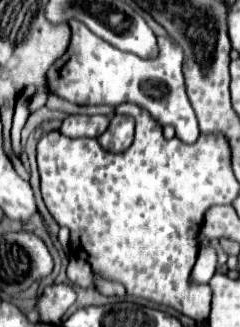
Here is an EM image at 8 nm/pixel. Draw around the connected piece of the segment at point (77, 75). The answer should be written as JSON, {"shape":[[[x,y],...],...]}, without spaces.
{"shape":[[[69,20],[71,26],[71,44],[67,52],[49,68],[47,84],[49,90],[73,104],[93,106],[93,104],[111,104],[119,106],[123,102],[133,102],[159,120],[161,124],[173,124],[177,138],[193,144],[199,138],[197,118],[185,94],[183,82],[183,50],[169,38],[159,38],[159,56],[153,60],[143,60],[135,54],[121,52],[95,36],[83,22]]]}

